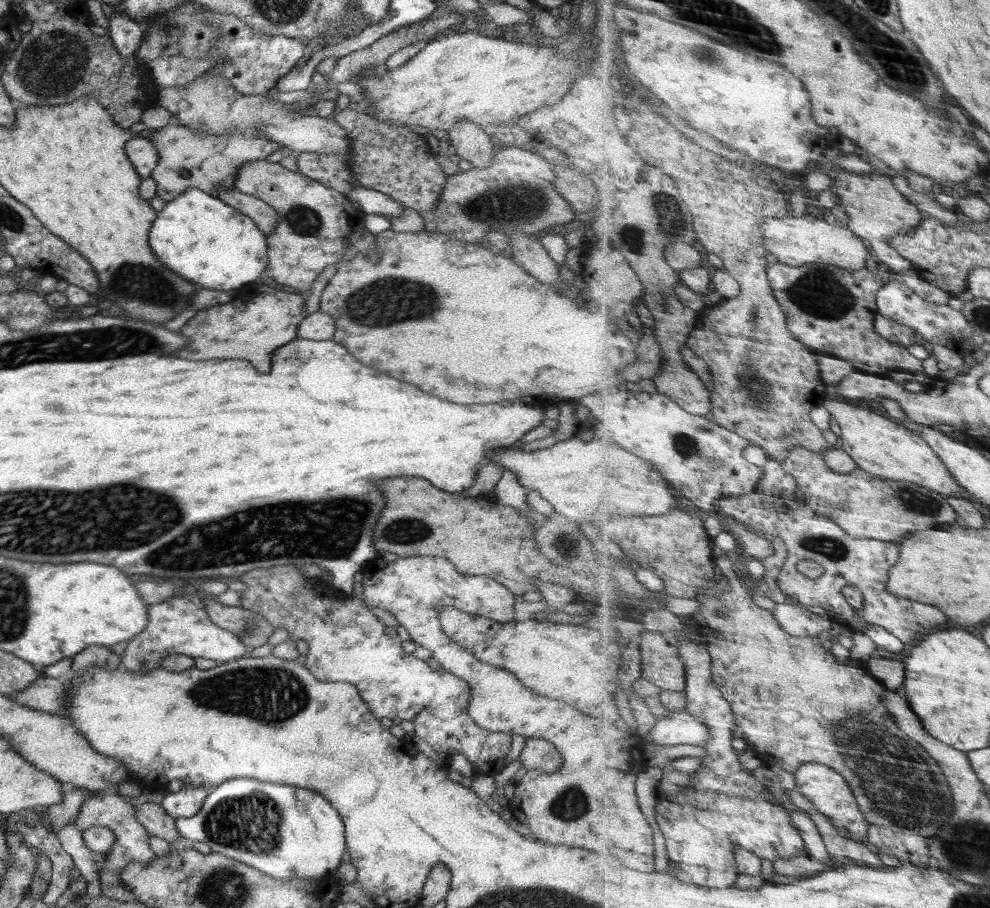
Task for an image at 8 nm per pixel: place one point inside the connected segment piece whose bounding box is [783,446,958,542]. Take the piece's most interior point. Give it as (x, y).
(870, 507)

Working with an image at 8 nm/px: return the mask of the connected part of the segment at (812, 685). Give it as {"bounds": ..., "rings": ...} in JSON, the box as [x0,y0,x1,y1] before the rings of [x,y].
{"bounds":[693,582,955,866],"rings":[[[731,582],[731,591],[724,592],[722,596],[713,595],[708,596],[704,591],[696,596],[697,600],[703,603],[703,606],[698,612],[693,614],[693,617],[700,624],[700,631],[705,638],[705,646],[713,656],[713,675],[716,679],[717,685],[725,692],[725,697],[733,704],[733,711],[735,712],[738,725],[745,732],[756,732],[756,736],[762,740],[758,744],[764,744],[766,750],[770,750],[776,761],[785,770],[794,773],[802,768],[806,763],[819,762],[831,767],[834,767],[838,772],[841,772],[850,782],[850,787],[853,788],[857,796],[858,802],[861,803],[861,809],[865,811],[866,818],[869,819],[870,827],[868,838],[875,846],[879,847],[882,853],[897,857],[904,863],[912,863],[920,866],[927,866],[932,858],[931,838],[938,836],[942,829],[950,822],[951,816],[955,812],[955,795],[950,786],[949,778],[946,776],[945,770],[940,763],[930,755],[920,742],[916,742],[914,738],[910,738],[908,734],[904,734],[900,730],[900,723],[898,723],[897,716],[892,713],[888,706],[885,705],[884,694],[888,690],[873,677],[869,675],[862,666],[852,664],[846,660],[842,661],[840,658],[834,656],[831,651],[826,650],[822,646],[822,640],[817,636],[814,637],[800,637],[798,635],[792,636],[776,617],[776,614],[760,608],[758,604],[754,603],[752,597],[754,592],[744,589],[744,586],[739,582]]]}

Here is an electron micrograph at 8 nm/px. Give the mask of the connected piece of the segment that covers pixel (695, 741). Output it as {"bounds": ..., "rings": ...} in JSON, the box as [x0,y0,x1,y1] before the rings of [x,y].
{"bounds":[652,709,712,747],"rings":[[[687,709],[660,718],[656,728],[652,730],[652,739],[656,746],[696,745],[704,747],[712,740],[712,731],[708,724],[698,721]]]}

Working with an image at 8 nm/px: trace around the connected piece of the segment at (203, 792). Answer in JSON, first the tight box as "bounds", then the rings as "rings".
{"bounds":[161,786,209,819],"rings":[[[183,786],[178,792],[170,793],[161,802],[162,808],[174,819],[194,816],[204,804],[209,790]]]}

